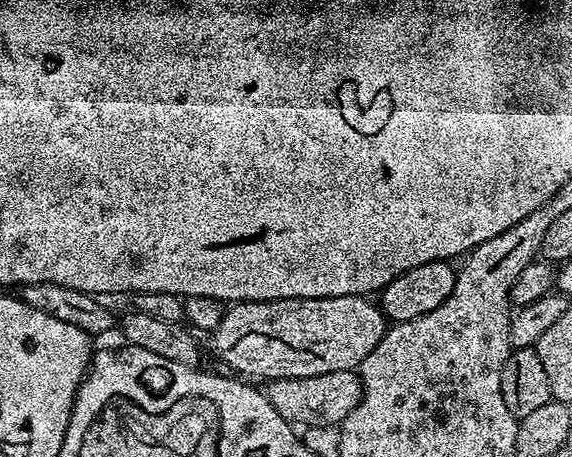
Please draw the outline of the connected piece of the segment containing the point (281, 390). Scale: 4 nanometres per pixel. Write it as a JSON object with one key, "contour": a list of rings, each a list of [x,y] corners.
{"contour":[[[333,370],[329,374],[317,374],[296,380],[273,380],[266,385],[267,400],[292,426],[334,428],[342,425],[343,419],[354,410],[363,397],[363,381],[352,370]]]}

